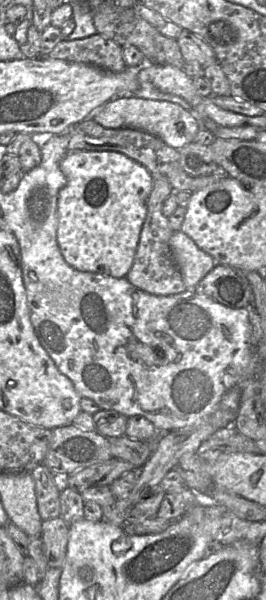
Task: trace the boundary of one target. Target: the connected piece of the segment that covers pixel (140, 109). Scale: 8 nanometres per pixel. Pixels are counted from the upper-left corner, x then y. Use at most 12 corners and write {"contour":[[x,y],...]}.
{"contour":[[138,97],[111,100],[94,121],[133,128],[179,150],[201,121],[182,106]]}

